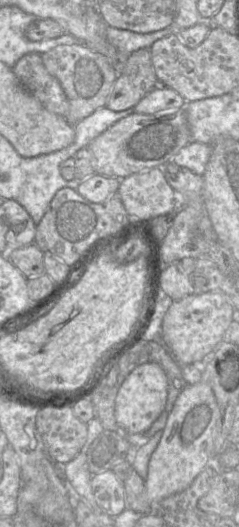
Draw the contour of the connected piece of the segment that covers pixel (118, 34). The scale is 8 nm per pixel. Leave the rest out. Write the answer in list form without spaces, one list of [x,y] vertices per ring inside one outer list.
[[[173,22],[163,30],[145,34],[107,26],[105,34],[107,41],[117,49],[120,56],[127,58],[131,53],[139,49],[150,49],[154,42],[172,33],[179,36],[180,30],[182,29],[177,29],[176,24]]]

